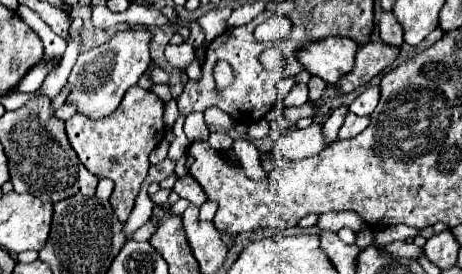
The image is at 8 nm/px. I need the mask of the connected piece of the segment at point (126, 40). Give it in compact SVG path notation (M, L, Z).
M125 30L113 36L103 46L85 50L67 80L69 94L65 98L65 104L71 104L77 108L77 112L91 116L91 120L101 120L103 116L109 116L115 112L115 108L121 104L125 92L139 82L143 72L147 70L151 56L149 56L149 42L151 36L147 30Z

